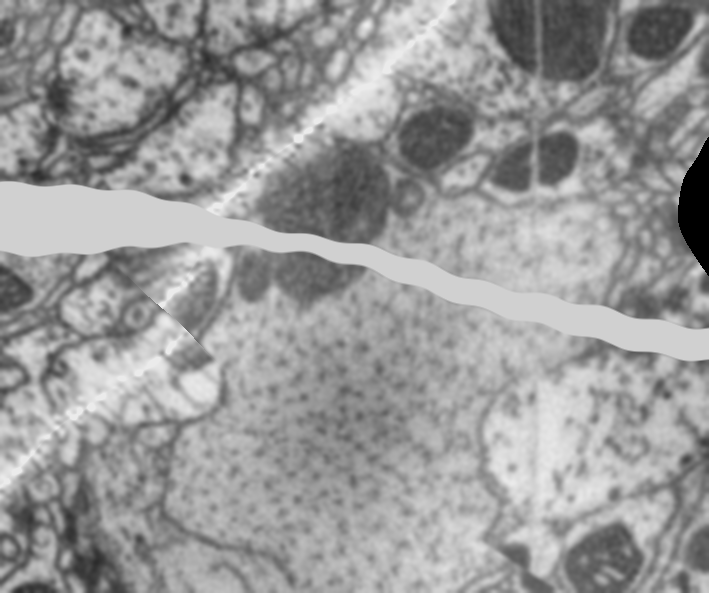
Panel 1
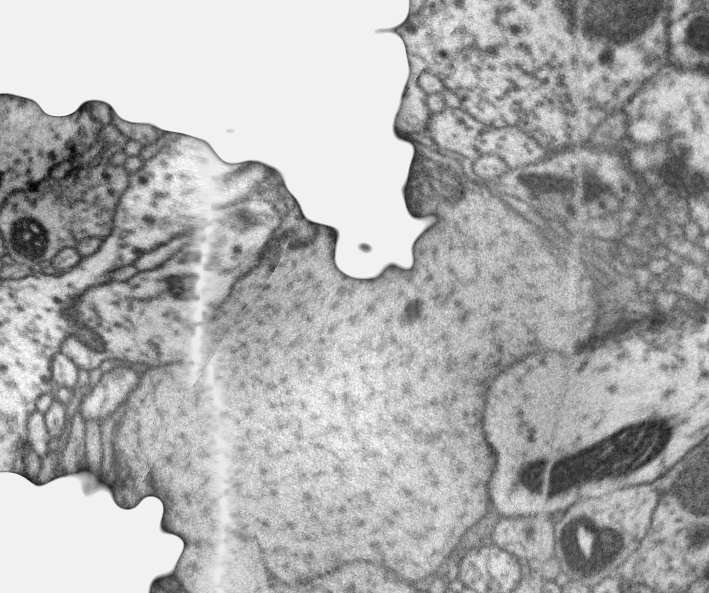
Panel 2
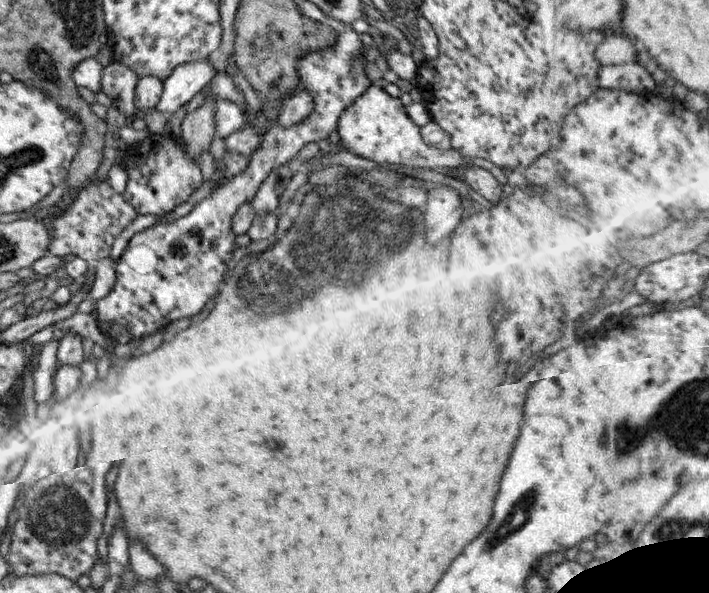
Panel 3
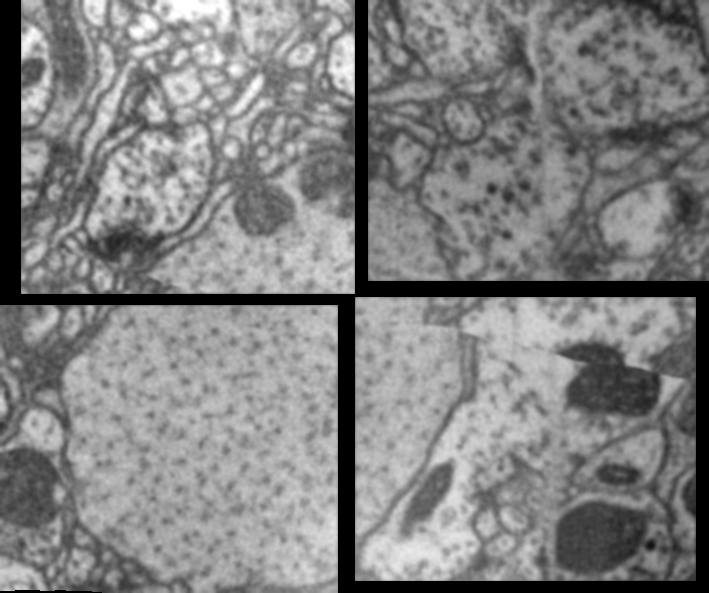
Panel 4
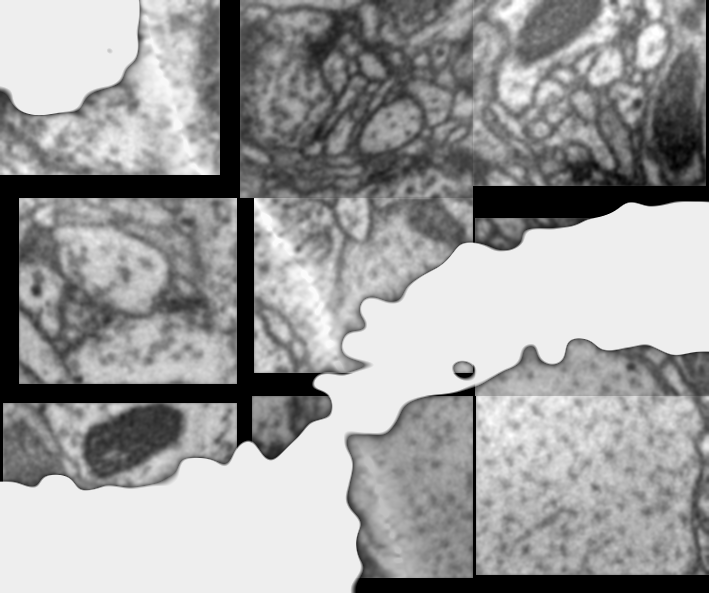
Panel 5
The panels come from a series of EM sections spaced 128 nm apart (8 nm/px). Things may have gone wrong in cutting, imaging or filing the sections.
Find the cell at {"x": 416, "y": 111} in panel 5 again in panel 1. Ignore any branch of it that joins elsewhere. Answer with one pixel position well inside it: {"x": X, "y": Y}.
{"x": 365, "y": 110}

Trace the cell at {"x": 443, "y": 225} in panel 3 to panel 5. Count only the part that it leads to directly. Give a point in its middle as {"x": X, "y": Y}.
{"x": 352, "y": 207}

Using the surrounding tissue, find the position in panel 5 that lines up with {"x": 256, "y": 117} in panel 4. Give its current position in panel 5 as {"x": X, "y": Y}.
{"x": 477, "y": 154}

